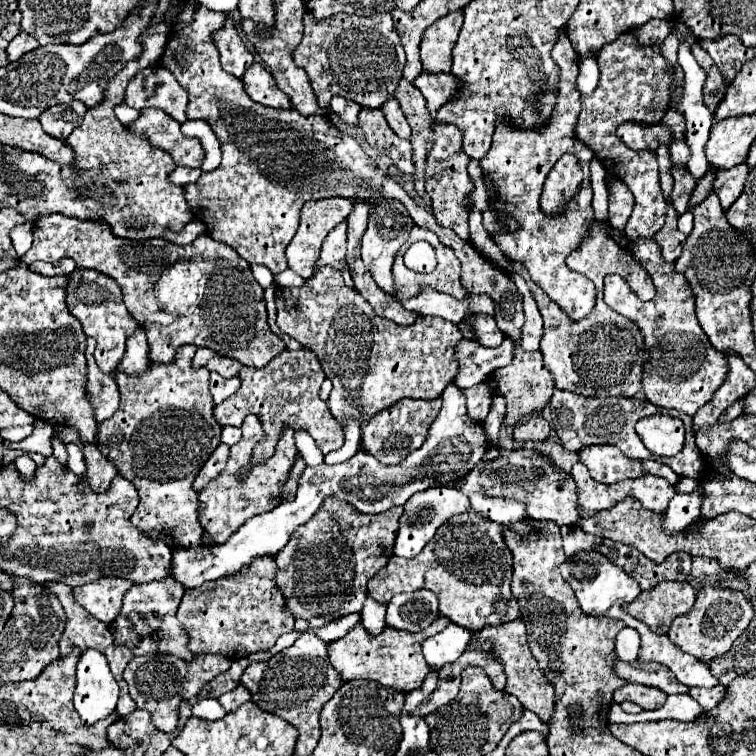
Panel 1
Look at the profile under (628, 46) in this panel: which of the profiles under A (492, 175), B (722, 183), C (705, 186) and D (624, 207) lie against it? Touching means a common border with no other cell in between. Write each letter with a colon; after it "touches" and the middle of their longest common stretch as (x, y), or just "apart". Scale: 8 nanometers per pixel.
A: touches (573, 130)
B: apart
C: apart
D: touches (630, 193)

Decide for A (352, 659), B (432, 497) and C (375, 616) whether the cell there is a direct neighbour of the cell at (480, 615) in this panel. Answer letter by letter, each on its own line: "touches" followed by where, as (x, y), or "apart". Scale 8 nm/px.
A: touches (445, 617)
B: touches (432, 538)
C: touches (376, 600)

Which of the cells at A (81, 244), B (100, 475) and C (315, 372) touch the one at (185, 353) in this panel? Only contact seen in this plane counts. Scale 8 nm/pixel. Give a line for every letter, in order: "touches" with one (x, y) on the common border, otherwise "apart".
A: touches (175, 355)
B: touches (108, 458)
C: touches (214, 417)

